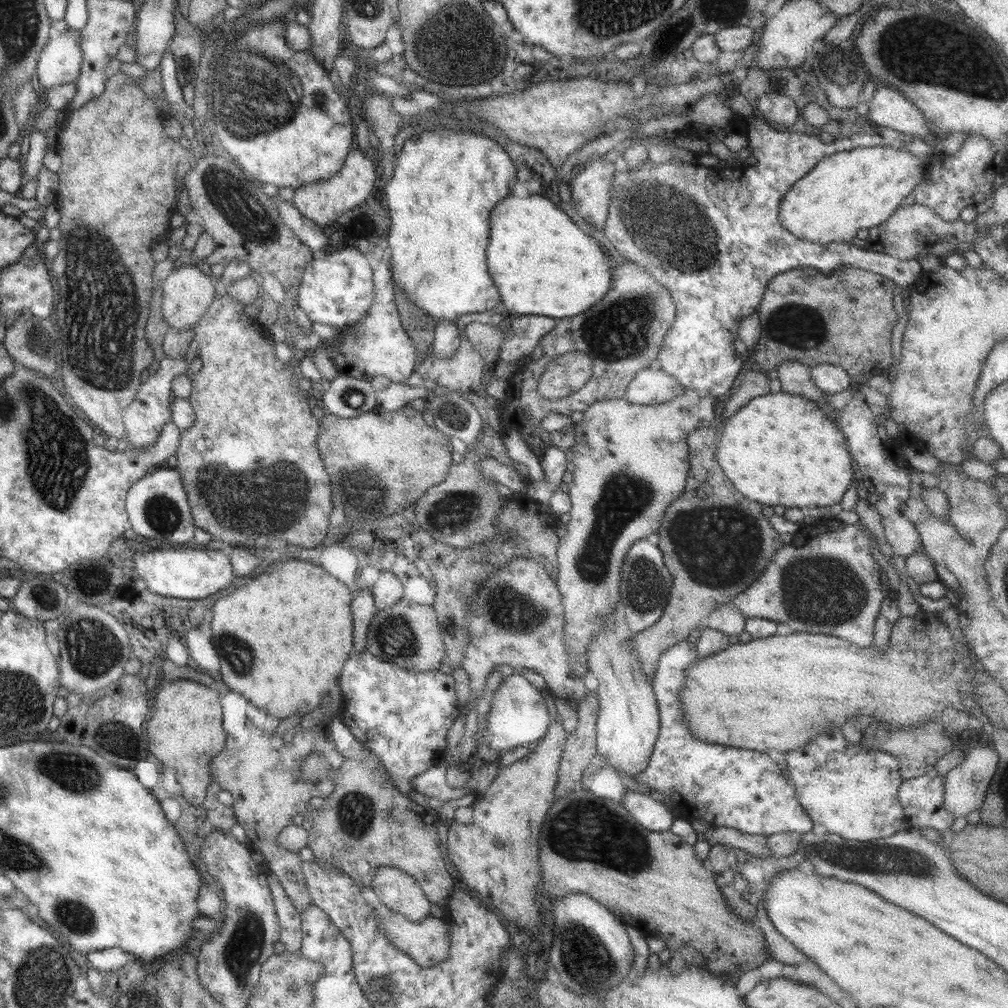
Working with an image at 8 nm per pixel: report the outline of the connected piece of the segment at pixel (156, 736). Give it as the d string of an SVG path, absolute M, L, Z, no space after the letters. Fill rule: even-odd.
M174 680L166 682L156 691L155 712L146 722L147 750L155 756L160 765L172 766L177 784L182 788L182 798L191 806L201 806L205 790L210 783L210 762L220 750L223 750L225 733L221 727L221 704L216 690L192 680Z

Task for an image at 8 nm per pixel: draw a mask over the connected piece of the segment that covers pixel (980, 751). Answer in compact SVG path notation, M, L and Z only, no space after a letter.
M985 744L977 745L969 749L964 755L964 759L959 766L948 770L943 776L943 809L947 813L951 813L951 817L957 821L960 817L967 817L970 812L981 808L983 798L994 775L998 763L997 753L985 746Z

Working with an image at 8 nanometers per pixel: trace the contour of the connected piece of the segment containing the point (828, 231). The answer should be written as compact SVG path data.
M870 146L870 147L859 147L853 148L851 150L845 150L841 152L834 152L833 154L823 157L805 176L796 180L793 185L791 185L785 194L781 197L778 210L778 219L781 226L786 228L789 234L792 234L795 238L799 240L806 240L807 242L812 242L813 244L820 244L821 246L826 246L830 242L851 242L851 238L856 236L857 230L861 228L869 229L871 227L877 226L882 222L885 222L887 218L893 214L896 207L899 207L899 203L914 189L914 186L922 182L926 174L926 170L931 162L931 156L924 156L923 158L915 158L910 152L906 150L897 150L896 148L891 148L889 146Z

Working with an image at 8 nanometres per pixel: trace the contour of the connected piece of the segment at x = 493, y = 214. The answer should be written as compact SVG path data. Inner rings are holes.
M530 194L526 197L507 196L490 210L489 242L485 249L487 272L499 293L507 315L541 315L561 320L581 314L606 294L610 287L608 250L599 236L583 234L583 228L573 224L565 212L561 212L547 198Z

